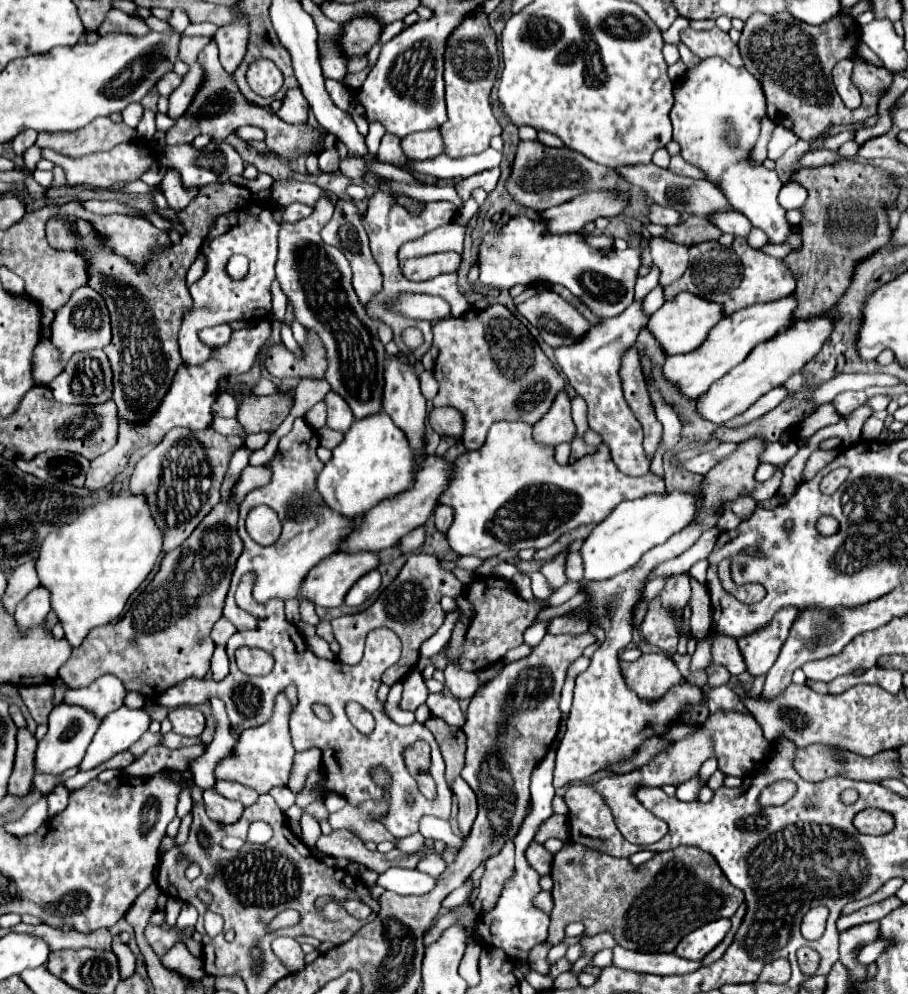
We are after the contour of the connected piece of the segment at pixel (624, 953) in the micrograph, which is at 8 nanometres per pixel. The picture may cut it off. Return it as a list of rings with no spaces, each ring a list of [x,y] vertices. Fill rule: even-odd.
[[[620,946],[614,948],[614,966],[624,970],[636,970],[642,974],[688,974],[702,968],[700,962],[684,960],[674,952],[642,954],[642,952],[624,950]]]

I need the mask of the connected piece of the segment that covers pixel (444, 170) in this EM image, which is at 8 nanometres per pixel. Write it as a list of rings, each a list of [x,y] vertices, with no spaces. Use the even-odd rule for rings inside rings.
[[[488,148],[484,154],[472,154],[464,158],[450,158],[444,154],[422,162],[410,160],[410,168],[416,168],[416,172],[428,172],[438,178],[468,178],[482,170],[500,166],[500,160],[502,160],[502,152]]]

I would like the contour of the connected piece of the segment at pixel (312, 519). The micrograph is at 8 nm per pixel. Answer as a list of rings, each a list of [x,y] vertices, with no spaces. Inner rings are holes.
[[[298,418],[294,422],[294,428],[290,430],[290,434],[280,440],[274,458],[266,464],[272,472],[270,482],[266,486],[260,486],[260,488],[248,492],[248,496],[240,504],[238,536],[244,540],[244,550],[242,550],[240,558],[236,560],[236,568],[232,574],[232,586],[230,586],[230,592],[226,598],[226,606],[224,606],[224,616],[228,616],[228,620],[232,620],[232,624],[238,630],[252,630],[258,624],[258,620],[250,612],[240,610],[234,602],[234,592],[238,588],[242,574],[246,574],[246,572],[256,574],[254,598],[258,602],[266,602],[270,598],[280,598],[280,600],[298,598],[300,586],[302,586],[306,574],[320,560],[338,552],[340,544],[350,536],[350,532],[354,532],[354,518],[342,516],[340,512],[328,508],[316,490],[316,478],[324,468],[324,464],[316,456],[318,446],[320,446],[318,432],[312,430],[306,424],[306,420]],[[260,504],[270,506],[278,514],[278,518],[282,518],[282,536],[276,544],[272,544],[268,548],[256,544],[244,528],[246,514],[254,506],[260,506]]]

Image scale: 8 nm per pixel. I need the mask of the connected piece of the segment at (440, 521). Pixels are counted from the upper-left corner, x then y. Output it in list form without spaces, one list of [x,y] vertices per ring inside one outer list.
[[[440,504],[440,506],[436,508],[436,512],[434,512],[436,528],[438,528],[442,534],[446,534],[448,528],[452,526],[452,520],[454,520],[454,510],[452,510],[450,506],[446,506],[446,504]]]

